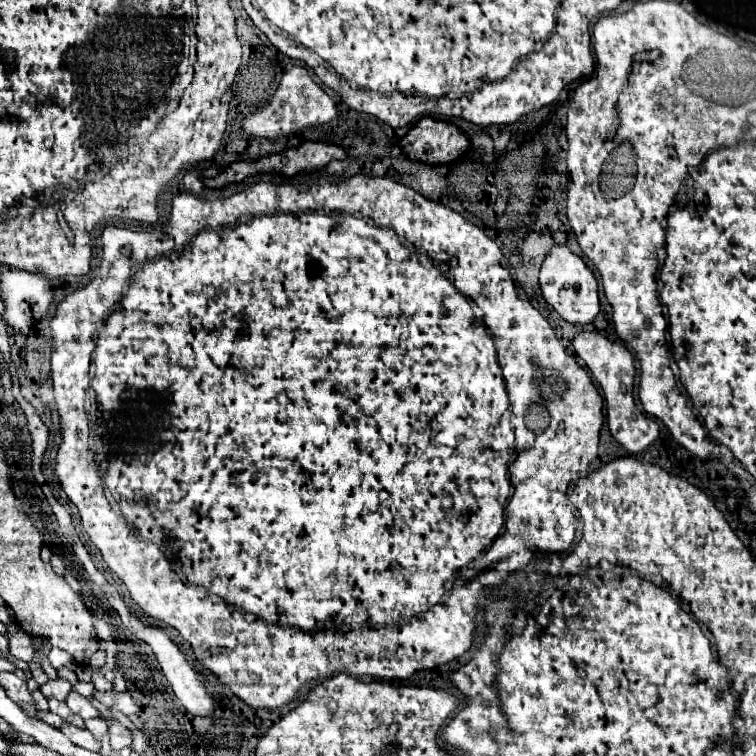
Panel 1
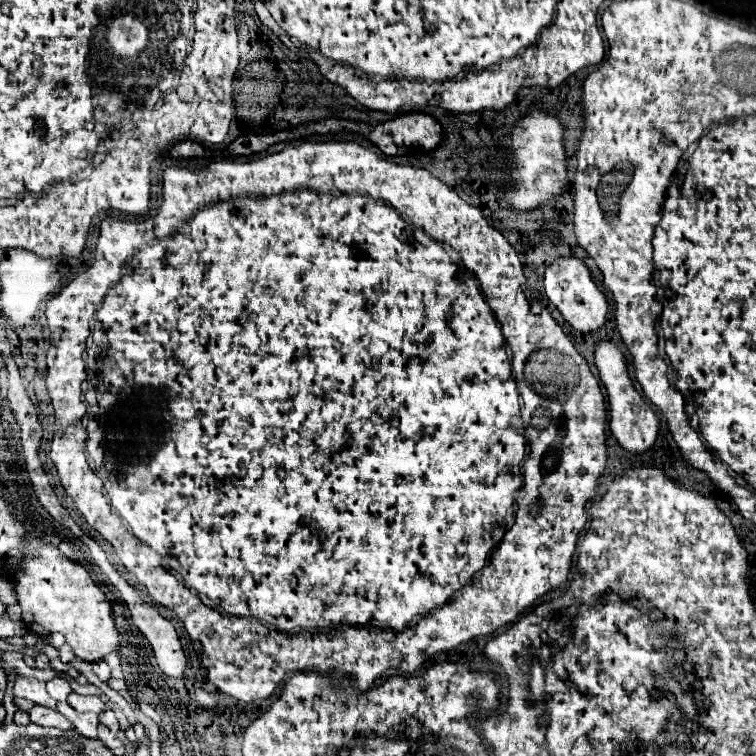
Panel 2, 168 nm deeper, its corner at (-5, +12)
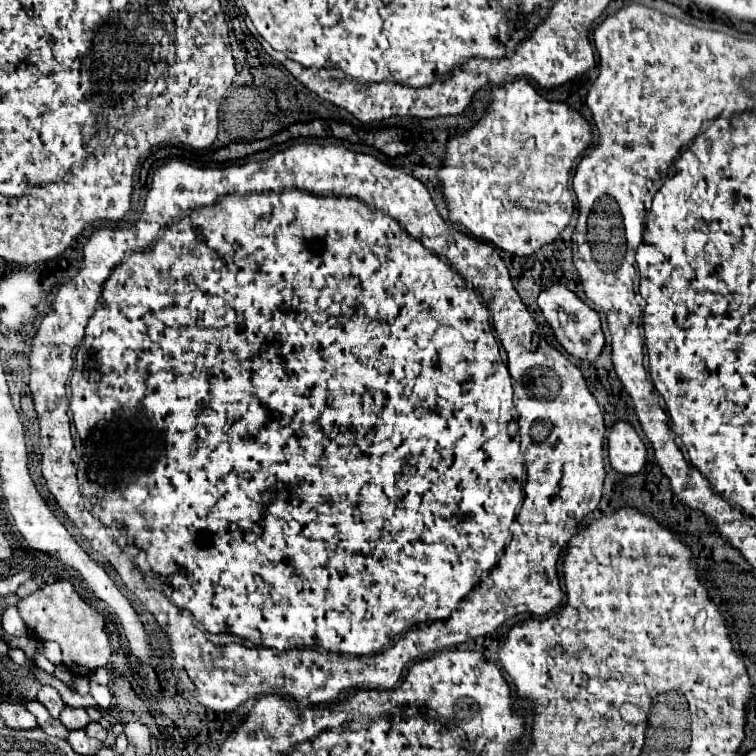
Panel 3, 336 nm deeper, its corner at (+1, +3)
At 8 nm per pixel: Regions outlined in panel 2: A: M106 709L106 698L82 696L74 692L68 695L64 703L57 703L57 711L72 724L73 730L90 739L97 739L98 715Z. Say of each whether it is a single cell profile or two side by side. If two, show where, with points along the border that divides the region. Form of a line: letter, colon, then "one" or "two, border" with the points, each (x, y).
A: two, border (67, 701), (77, 711), (91, 711), (97, 715)

